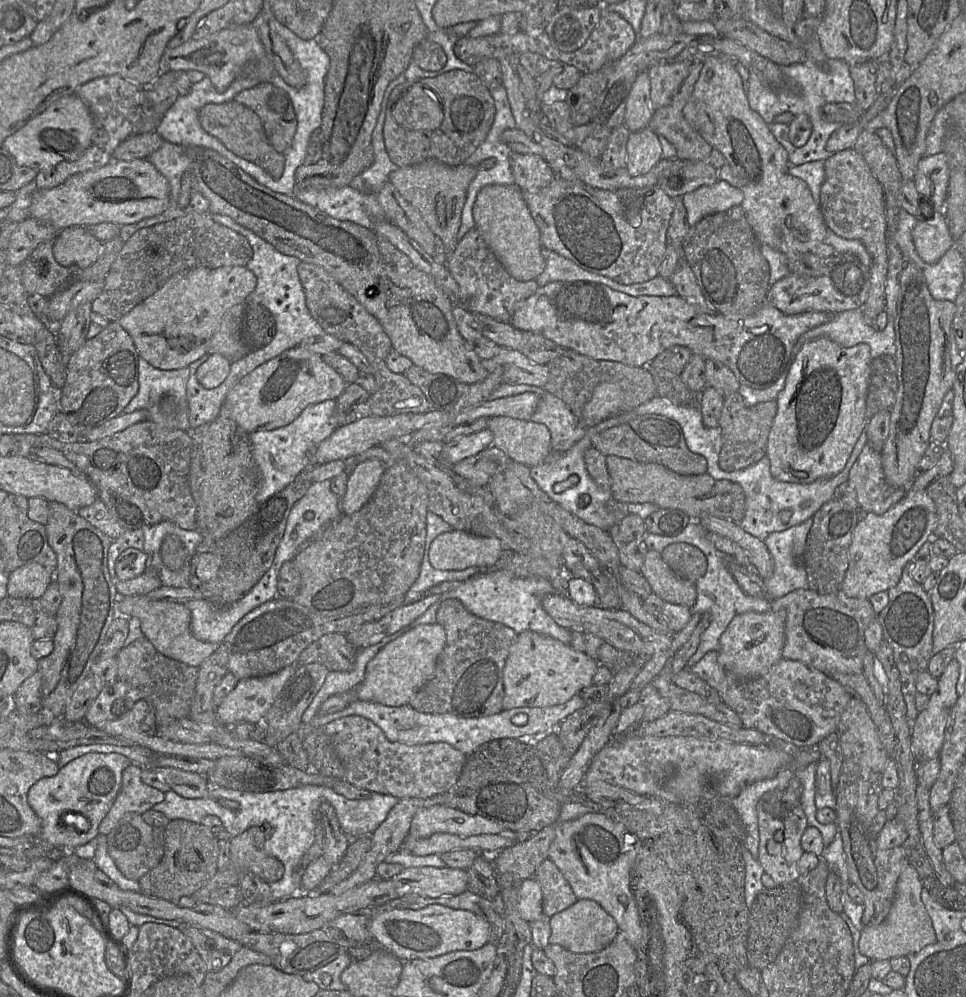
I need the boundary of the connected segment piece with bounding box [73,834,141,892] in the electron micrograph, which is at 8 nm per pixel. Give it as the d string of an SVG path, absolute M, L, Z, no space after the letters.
M98 834L88 843L77 846L73 853L82 860L93 860L98 869L106 874L120 889L141 892L138 881L127 879L108 854L105 835Z

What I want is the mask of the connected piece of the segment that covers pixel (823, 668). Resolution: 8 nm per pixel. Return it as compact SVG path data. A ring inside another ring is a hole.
M798 589L781 598L769 599L769 603L769 611L784 610L786 613L785 643L782 650L784 659L799 661L827 675L863 672L863 658L867 653L864 631L877 615L868 599L850 598L840 591L822 595L813 590Z

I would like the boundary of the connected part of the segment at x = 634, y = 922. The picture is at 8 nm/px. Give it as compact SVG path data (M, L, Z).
M582 815L557 823L547 859L563 874L577 900L596 902L615 922L619 933L635 949L642 937L640 918L631 890L635 842L626 829L606 816Z

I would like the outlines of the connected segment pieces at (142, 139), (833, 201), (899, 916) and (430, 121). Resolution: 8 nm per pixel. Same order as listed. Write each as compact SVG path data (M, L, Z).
M157 132L132 134L115 148L112 153L112 160L146 159L158 150L163 142L164 140Z
M853 148L844 149L824 161L825 179L820 191L820 209L827 227L845 239L859 240L871 257L871 288L862 306L864 318L874 324L877 315L885 310L885 288L888 274L888 239L885 197L882 185L872 174L864 158Z
M908 864L898 878L895 899L885 920L879 925L863 926L861 929L859 951L862 955L871 962L891 960L894 957L907 956L936 942L931 918L921 901L922 889L917 871Z
M413 86L396 103L392 102L391 113L400 127L410 131L436 130L444 118L435 94L421 86Z

